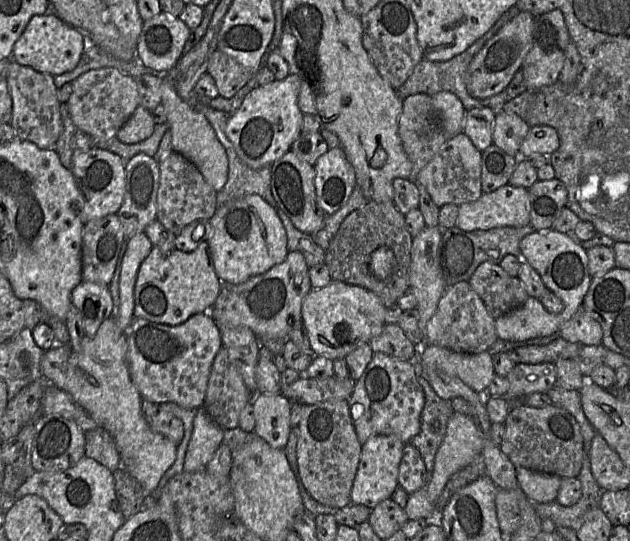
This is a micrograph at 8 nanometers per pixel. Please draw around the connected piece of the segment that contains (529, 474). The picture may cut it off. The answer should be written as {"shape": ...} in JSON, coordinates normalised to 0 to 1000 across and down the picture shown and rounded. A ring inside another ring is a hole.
{"shape":[[[817,863],[822,895],[844,928],[867,930],[881,926],[890,895],[884,878]]]}

